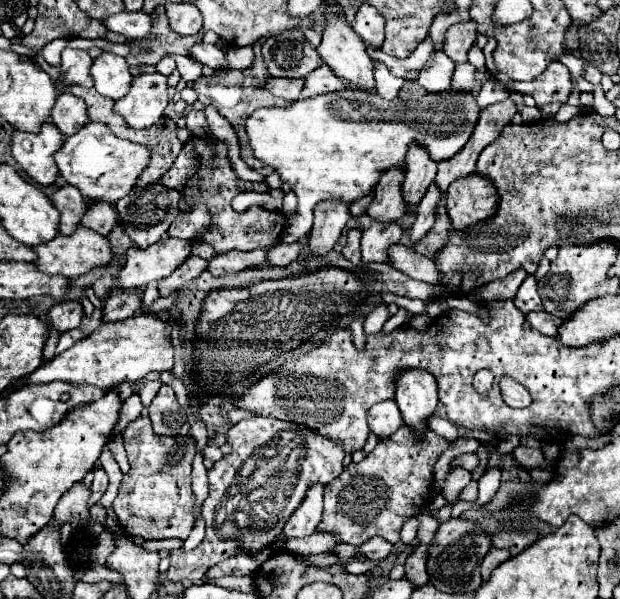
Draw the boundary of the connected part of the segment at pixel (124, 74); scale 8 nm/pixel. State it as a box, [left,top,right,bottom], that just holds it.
[91,52,131,100]

